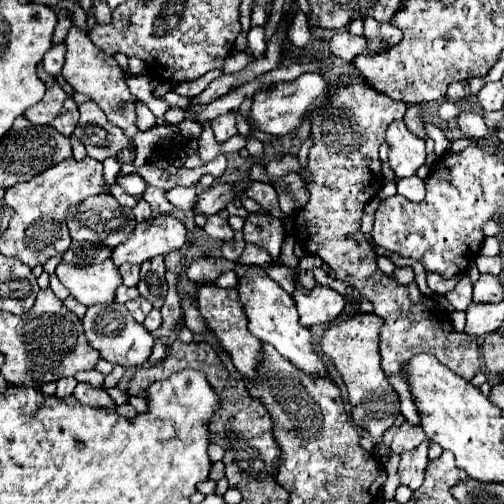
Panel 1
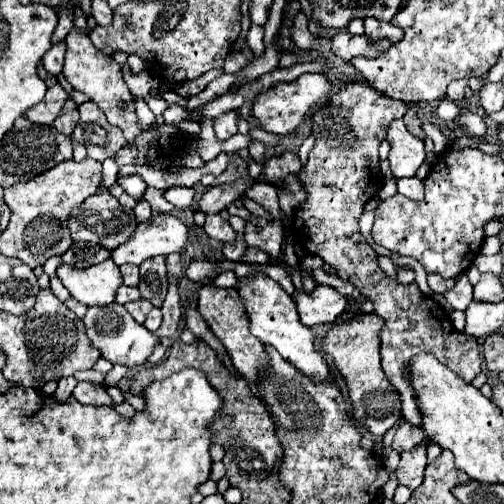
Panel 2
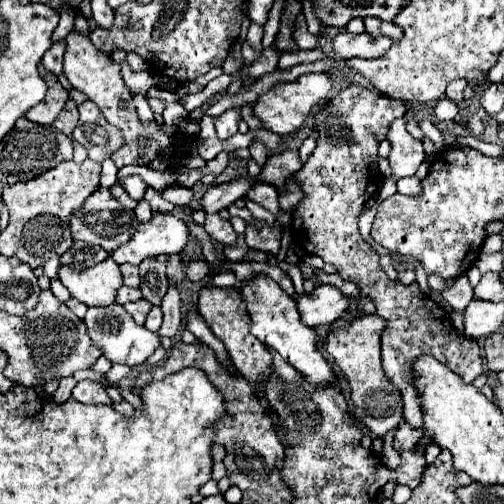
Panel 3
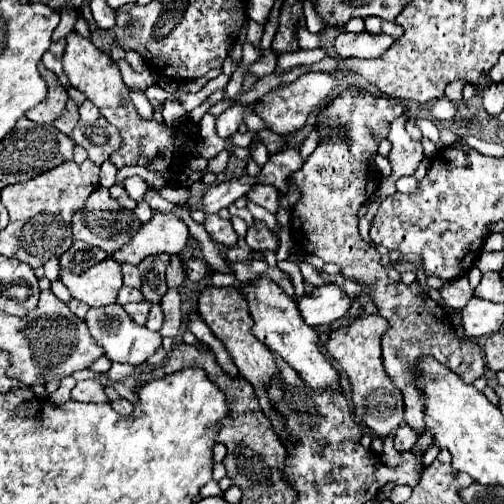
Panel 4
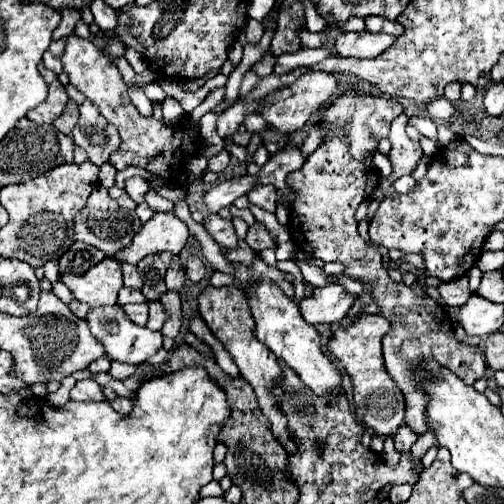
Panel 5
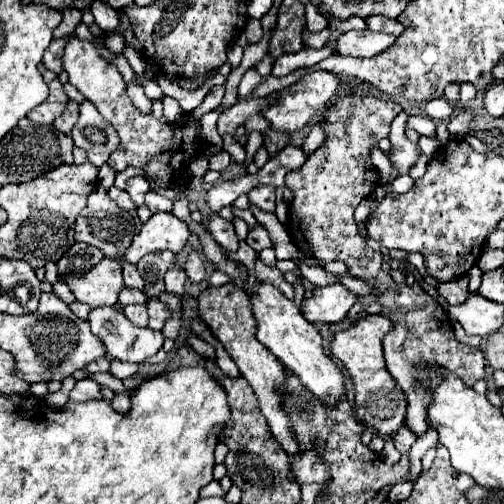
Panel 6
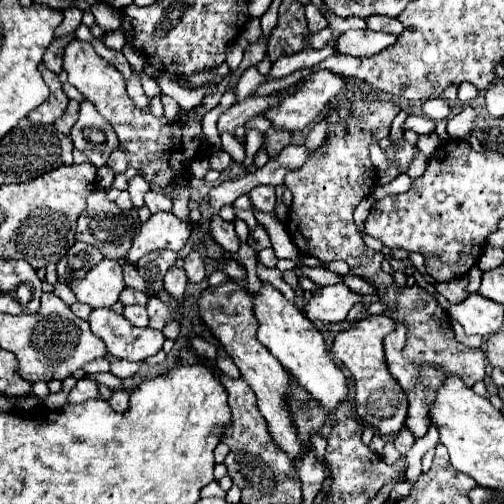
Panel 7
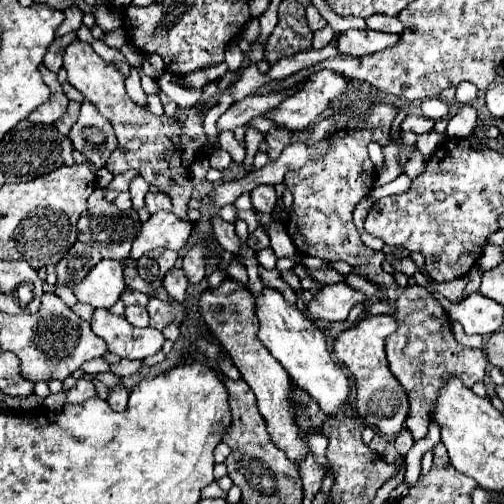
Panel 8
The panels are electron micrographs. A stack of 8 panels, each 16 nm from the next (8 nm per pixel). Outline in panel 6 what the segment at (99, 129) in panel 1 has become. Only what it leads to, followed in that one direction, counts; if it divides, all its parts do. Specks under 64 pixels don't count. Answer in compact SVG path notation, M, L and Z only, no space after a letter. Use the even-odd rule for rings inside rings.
M88 100L80 104L80 118L72 130L72 140L78 148L86 150L88 160L96 166L102 166L120 144L114 126L108 124L96 106Z

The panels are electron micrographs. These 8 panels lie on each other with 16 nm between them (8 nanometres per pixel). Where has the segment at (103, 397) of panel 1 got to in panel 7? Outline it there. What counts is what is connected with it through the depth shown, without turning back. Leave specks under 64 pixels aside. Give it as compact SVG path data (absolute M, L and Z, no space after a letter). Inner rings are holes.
M90 378L78 380L76 386L68 394L68 402L86 402L90 398L100 398L98 384L94 380L90 380Z

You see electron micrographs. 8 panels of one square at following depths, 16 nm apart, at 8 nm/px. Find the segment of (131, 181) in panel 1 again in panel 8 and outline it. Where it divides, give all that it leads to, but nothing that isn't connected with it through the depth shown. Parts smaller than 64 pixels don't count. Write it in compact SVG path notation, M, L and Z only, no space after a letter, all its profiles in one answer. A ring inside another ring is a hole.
M136 176L136 178L132 178L128 192L130 192L130 198L132 198L134 210L140 210L144 206L144 196L148 192L148 182L140 180L140 176Z

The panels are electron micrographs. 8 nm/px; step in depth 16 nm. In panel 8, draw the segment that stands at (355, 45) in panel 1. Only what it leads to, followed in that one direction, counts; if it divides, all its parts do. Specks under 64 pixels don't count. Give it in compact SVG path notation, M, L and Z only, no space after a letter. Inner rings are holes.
M348 30L338 38L338 50L348 56L370 56L398 42L396 34L374 30Z

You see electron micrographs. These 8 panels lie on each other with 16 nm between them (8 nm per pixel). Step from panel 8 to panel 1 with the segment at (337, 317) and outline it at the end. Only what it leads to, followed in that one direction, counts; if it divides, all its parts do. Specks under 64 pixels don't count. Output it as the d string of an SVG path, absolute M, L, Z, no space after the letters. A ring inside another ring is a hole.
M316 284L312 290L298 286L292 294L294 304L300 312L300 324L306 328L314 324L330 324L344 310L344 296L336 290Z

